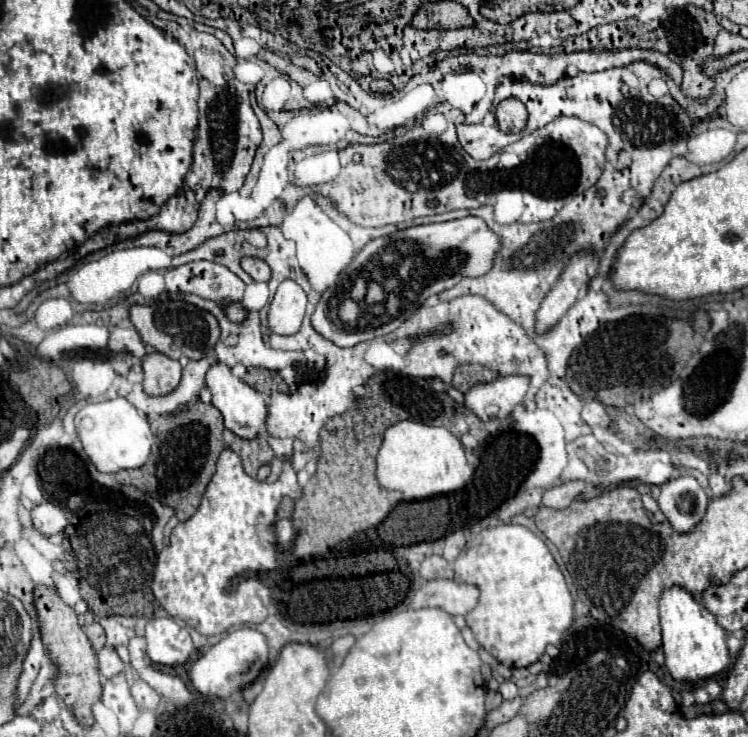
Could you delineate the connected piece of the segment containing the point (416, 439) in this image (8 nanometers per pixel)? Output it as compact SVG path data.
M399 421L385 431L377 455L377 479L387 489L397 489L407 501L427 499L461 489L475 473L479 463L469 463L461 441L445 427L423 425L417 421Z

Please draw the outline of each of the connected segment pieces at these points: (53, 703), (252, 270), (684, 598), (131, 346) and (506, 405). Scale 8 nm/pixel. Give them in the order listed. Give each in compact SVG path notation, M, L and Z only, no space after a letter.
M47 697L35 707L35 711L31 715L41 719L41 721L53 721L55 717L59 717L59 713L61 713L61 709L59 709L57 699L55 697Z
M243 257L241 267L245 273L249 273L255 281L269 281L271 279L271 269L263 259L257 257Z
M673 585L663 591L659 601L659 617L663 627L663 651L665 651L665 667L673 675L673 679L697 683L707 677L719 675L731 667L731 655L725 645L727 633L717 623L715 615L711 615L685 587Z
M113 327L109 331L109 349L113 353L119 353L119 351L127 351L135 357L143 357L145 355L145 345L139 337L139 333L131 327Z
M505 375L489 383L477 383L465 393L465 407L469 407L479 419L507 417L525 399L529 389L527 375Z

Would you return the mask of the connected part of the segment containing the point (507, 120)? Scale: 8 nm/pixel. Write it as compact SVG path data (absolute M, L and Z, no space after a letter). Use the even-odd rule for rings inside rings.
M503 99L495 109L497 125L505 133L519 133L525 129L527 123L527 109L519 99Z

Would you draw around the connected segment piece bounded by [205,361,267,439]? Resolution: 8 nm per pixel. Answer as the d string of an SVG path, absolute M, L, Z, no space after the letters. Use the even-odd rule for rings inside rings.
M215 361L207 375L205 375L205 381L207 381L207 389L211 391L211 401L213 405L221 411L223 415L223 421L225 421L225 427L229 431L233 431L235 435L243 437L243 439L253 439L261 433L263 429L263 423L265 423L265 415L267 415L267 405L265 405L265 397L263 393L255 391L251 385L247 385L245 381L237 379L231 369L225 365L225 363L219 363Z

